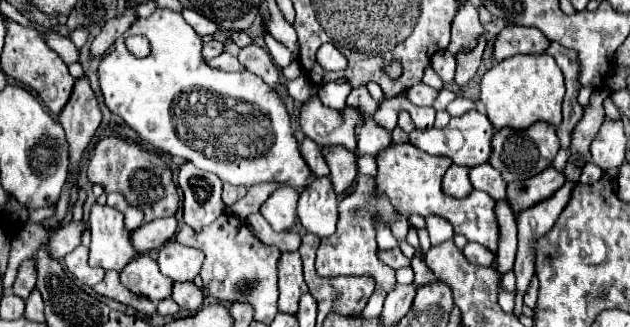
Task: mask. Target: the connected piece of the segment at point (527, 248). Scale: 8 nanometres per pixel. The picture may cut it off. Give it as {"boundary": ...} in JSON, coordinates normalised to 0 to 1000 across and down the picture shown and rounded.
{"boundary":[[[898,557],[876,606],[867,618],[857,618],[838,642],[832,642],[822,661],[822,771],[819,771],[819,801],[816,801],[816,832],[819,832],[819,881],[825,893],[838,887],[841,850],[848,844],[848,740],[870,716],[876,703],[879,679],[886,673],[889,648],[905,612],[911,563]]]}

